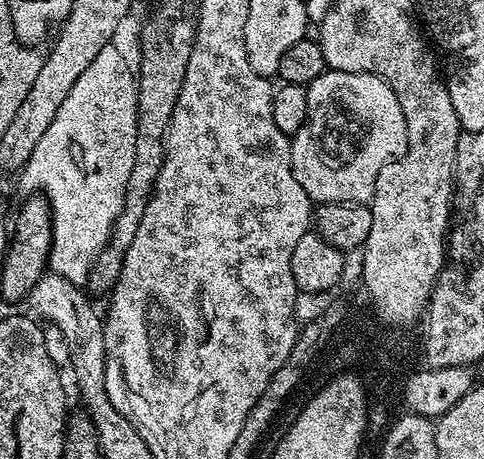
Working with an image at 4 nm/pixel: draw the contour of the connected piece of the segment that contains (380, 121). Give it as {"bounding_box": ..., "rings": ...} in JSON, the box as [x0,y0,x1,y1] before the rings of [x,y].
{"bounding_box":[290,70,408,204],"rings":[[[327,70],[305,85],[308,114],[290,141],[296,182],[318,204],[364,204],[374,196],[376,178],[388,162],[401,160],[408,146],[404,110],[378,76]]]}

